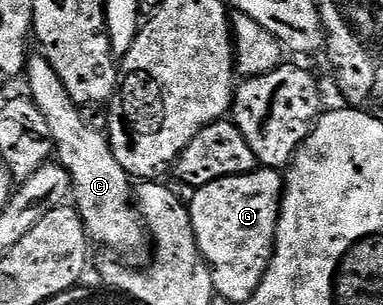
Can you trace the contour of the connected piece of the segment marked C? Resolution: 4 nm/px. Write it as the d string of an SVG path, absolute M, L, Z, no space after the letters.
M31 57L26 64L25 78L27 84L30 85L29 97L34 99L36 108L40 108L44 120L48 120L48 132L52 132L57 161L70 173L72 202L82 218L82 226L86 229L89 241L91 243L99 242L100 245L107 246L108 249L115 250L118 254L132 253L141 246L142 238L144 242L144 227L132 201L132 179L124 168L120 168L110 147L109 137L96 132L96 128L92 128L86 121L85 113L77 102L70 99L60 76L56 76L56 72L47 58Z

